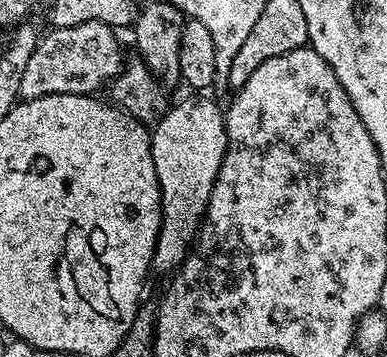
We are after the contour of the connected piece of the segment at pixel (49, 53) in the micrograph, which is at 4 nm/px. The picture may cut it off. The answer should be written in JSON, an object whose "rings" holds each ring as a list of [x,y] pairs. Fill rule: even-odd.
{"rings":[[[85,21],[71,28],[52,28],[39,39],[38,46],[21,73],[19,97],[38,99],[44,95],[95,93],[102,82],[117,77],[124,65],[115,29],[102,21]]]}

